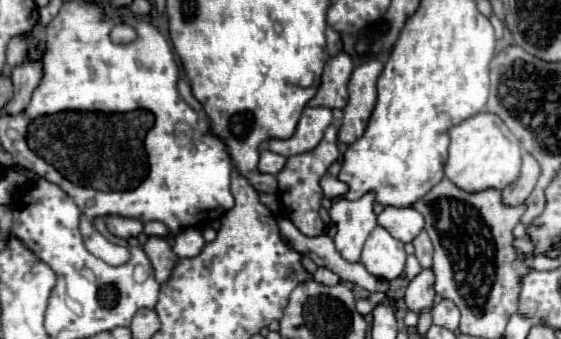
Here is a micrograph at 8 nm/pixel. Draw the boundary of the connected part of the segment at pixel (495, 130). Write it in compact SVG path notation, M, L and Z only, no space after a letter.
M477 114L449 130L449 160L445 176L465 192L481 192L487 188L503 190L513 184L521 172L521 144L511 130L495 114Z

